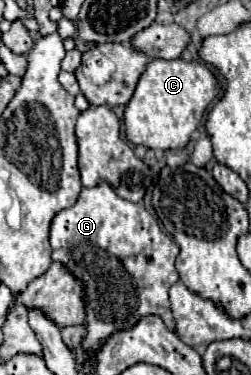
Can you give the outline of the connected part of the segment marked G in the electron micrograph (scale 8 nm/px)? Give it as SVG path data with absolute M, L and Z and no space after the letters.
M98 183L96 187L84 187L78 195L78 201L70 209L62 209L54 215L50 223L50 245L52 259L64 263L78 279L84 283L86 291L86 327L88 335L84 339L84 349L94 353L100 345L120 329L128 329L138 323L140 317L148 313L156 313L164 319L164 323L174 329L174 317L168 301L168 289L178 281L178 271L174 261L180 253L178 245L162 233L158 221L144 209L142 203L132 203L114 193L108 183Z

